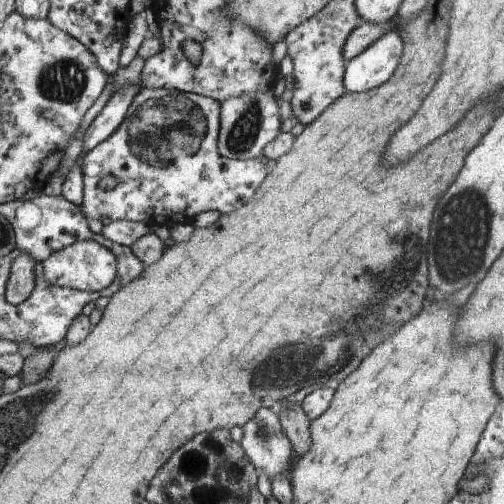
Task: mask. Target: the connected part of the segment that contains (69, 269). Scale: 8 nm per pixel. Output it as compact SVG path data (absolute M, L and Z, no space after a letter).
M77 241L50 255L44 262L44 273L53 284L59 286L82 291L100 291L116 281L118 258L110 248L97 241Z

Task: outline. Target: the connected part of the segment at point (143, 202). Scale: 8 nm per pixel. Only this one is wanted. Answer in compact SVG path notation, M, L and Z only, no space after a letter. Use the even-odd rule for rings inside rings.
M144 87L136 96L120 129L82 158L84 201L81 208L84 215L89 220L143 221L151 227L156 224L170 228L193 222L198 214L208 210L231 214L253 200L255 192L268 177L267 168L259 158L248 161L228 159L220 153L221 105L216 98L197 93ZM111 176L118 182L116 187L102 187L102 180Z

